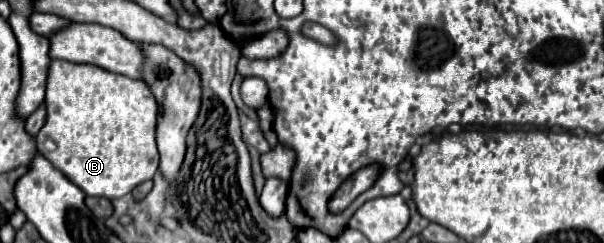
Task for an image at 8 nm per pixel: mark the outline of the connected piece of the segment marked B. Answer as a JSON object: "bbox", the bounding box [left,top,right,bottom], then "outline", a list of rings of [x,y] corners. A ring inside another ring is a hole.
{"bbox":[37,60,159,198],"outline":[[[53,60],[47,82],[47,122],[37,134],[39,152],[61,170],[73,184],[77,184],[87,196],[121,198],[131,194],[141,182],[153,180],[159,168],[157,150],[157,116],[159,104],[145,82],[131,80],[121,74],[113,74],[93,64],[73,64],[67,60]]]}

